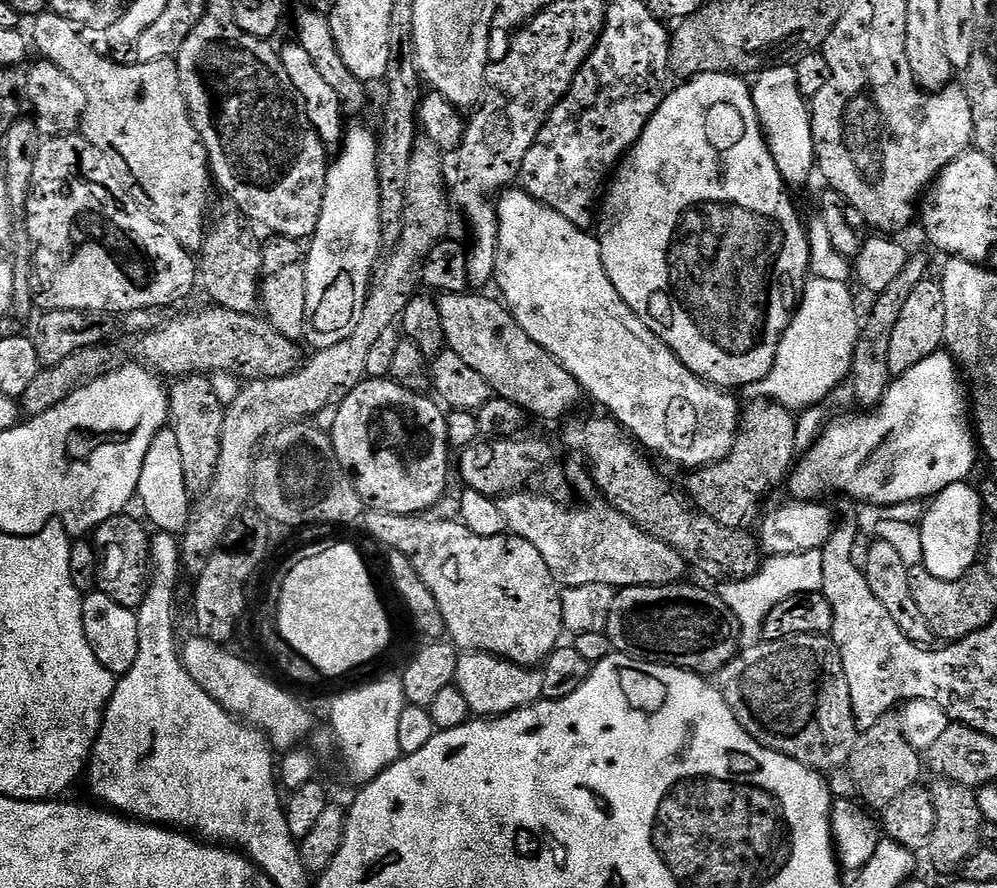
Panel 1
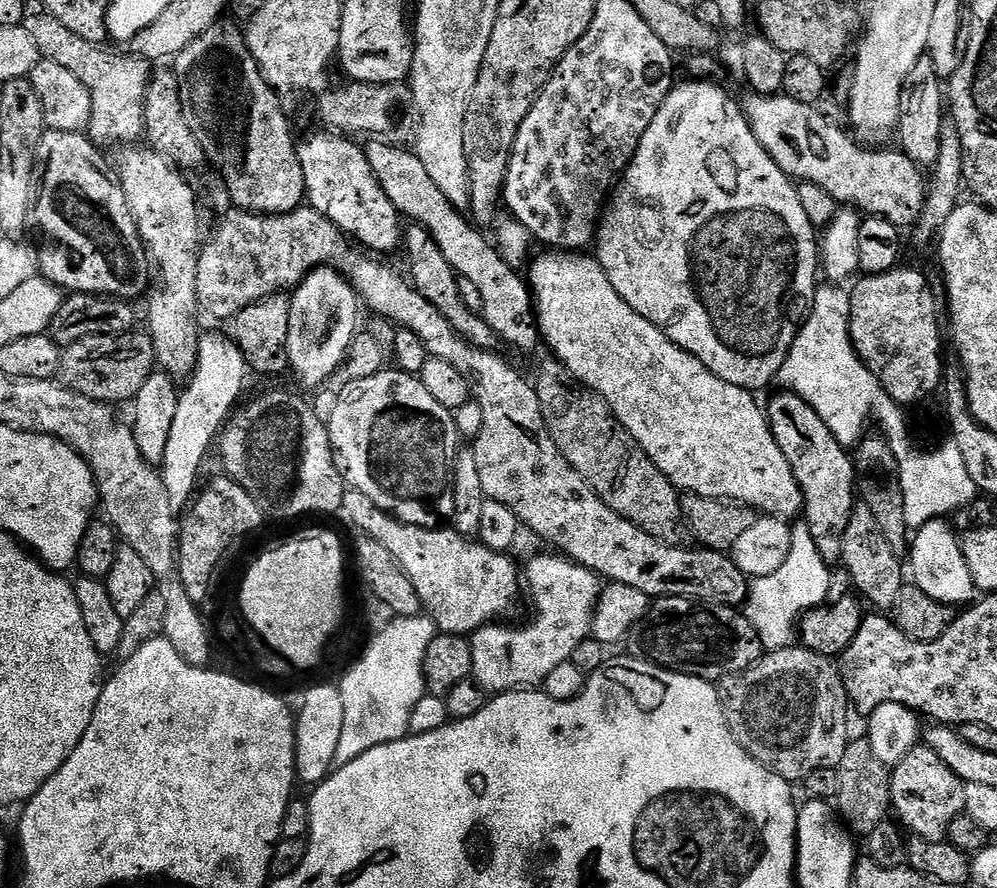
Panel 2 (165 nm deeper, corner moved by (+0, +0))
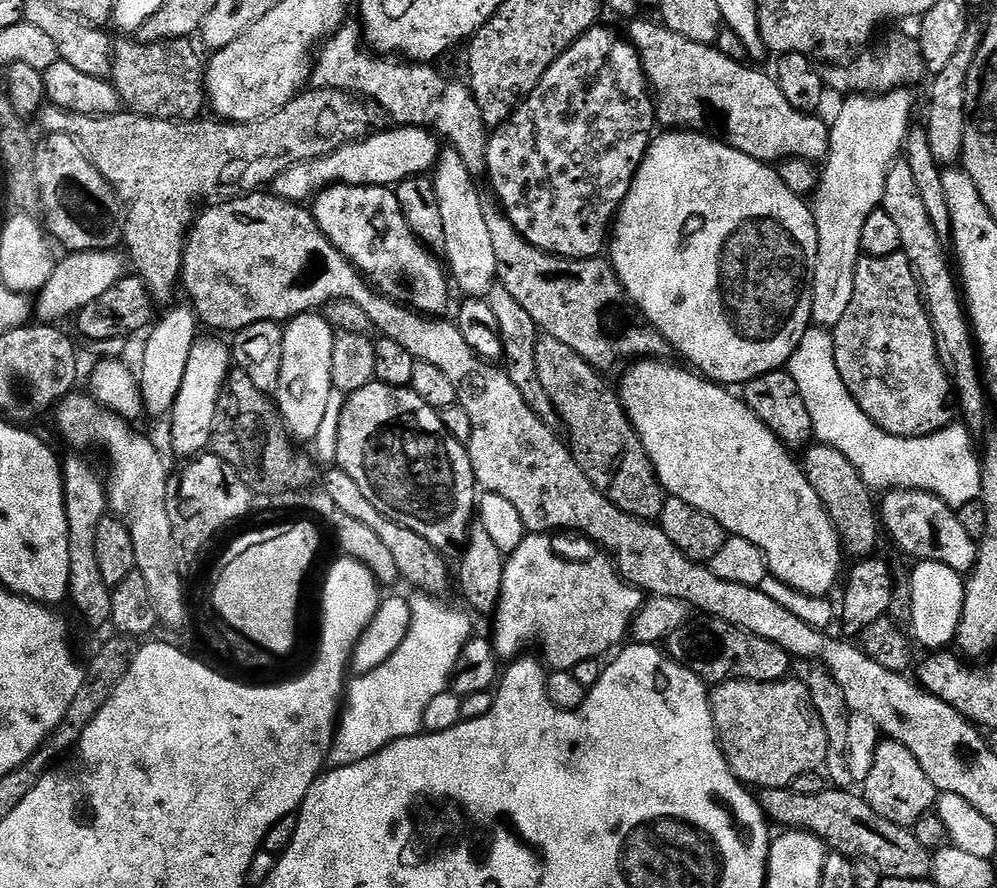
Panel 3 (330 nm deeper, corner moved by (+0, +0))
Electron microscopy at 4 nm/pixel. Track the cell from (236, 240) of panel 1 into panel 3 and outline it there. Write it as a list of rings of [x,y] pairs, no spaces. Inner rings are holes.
[[[138,39],[124,40],[115,45],[112,53],[112,70],[110,79],[118,90],[121,101],[127,111],[137,112],[139,116],[149,116],[159,120],[195,120],[206,108],[206,93],[204,91],[205,61],[200,61],[191,39],[154,41],[152,44],[142,44]]]

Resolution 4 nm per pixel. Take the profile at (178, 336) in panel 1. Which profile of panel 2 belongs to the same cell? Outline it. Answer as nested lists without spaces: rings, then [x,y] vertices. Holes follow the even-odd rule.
[[[136,330],[123,336],[82,338],[82,342],[71,344],[69,348],[63,349],[58,376],[64,387],[86,398],[120,406],[123,400],[135,401],[138,390],[146,386],[146,380],[152,376],[156,367],[152,337]]]

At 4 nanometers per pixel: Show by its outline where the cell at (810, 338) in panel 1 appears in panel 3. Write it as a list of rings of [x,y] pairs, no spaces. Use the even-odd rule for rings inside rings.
[[[819,326],[809,327],[802,342],[789,358],[786,371],[794,378],[794,382],[798,382],[798,391],[801,392],[802,399],[806,401],[806,411],[810,414],[815,439],[838,450],[842,458],[850,458],[850,466],[858,470],[862,482],[866,482],[869,488],[873,490],[913,488],[919,492],[932,492],[938,498],[942,498],[942,502],[946,502],[951,508],[957,510],[966,503],[966,498],[979,497],[980,474],[974,468],[972,472],[972,439],[974,436],[968,425],[963,422],[953,422],[934,434],[918,438],[902,438],[886,434],[886,430],[879,428],[860,409],[858,402],[850,394],[850,390],[846,390],[846,382],[842,382],[842,374],[838,374],[831,331]]]

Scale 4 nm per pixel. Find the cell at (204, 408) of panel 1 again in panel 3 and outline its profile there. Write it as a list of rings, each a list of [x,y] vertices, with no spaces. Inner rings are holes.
[[[319,88],[301,91],[286,106],[282,106],[282,110],[245,124],[221,122],[216,118],[159,120],[127,110],[115,112],[113,116],[82,116],[51,106],[40,108],[38,121],[45,128],[45,133],[66,134],[66,138],[74,138],[74,142],[78,142],[78,150],[82,150],[82,154],[86,154],[98,174],[102,174],[102,178],[112,184],[117,201],[123,208],[122,244],[125,249],[128,247],[127,259],[131,267],[132,264],[136,267],[133,268],[135,275],[143,280],[153,301],[157,305],[171,305],[171,300],[176,296],[176,288],[178,292],[178,285],[181,283],[184,242],[188,239],[188,229],[196,219],[201,205],[205,202],[235,200],[237,196],[259,192],[271,185],[278,174],[290,170],[290,166],[334,154],[334,150],[342,146],[363,140],[373,127],[363,106],[365,107],[351,92]]]

